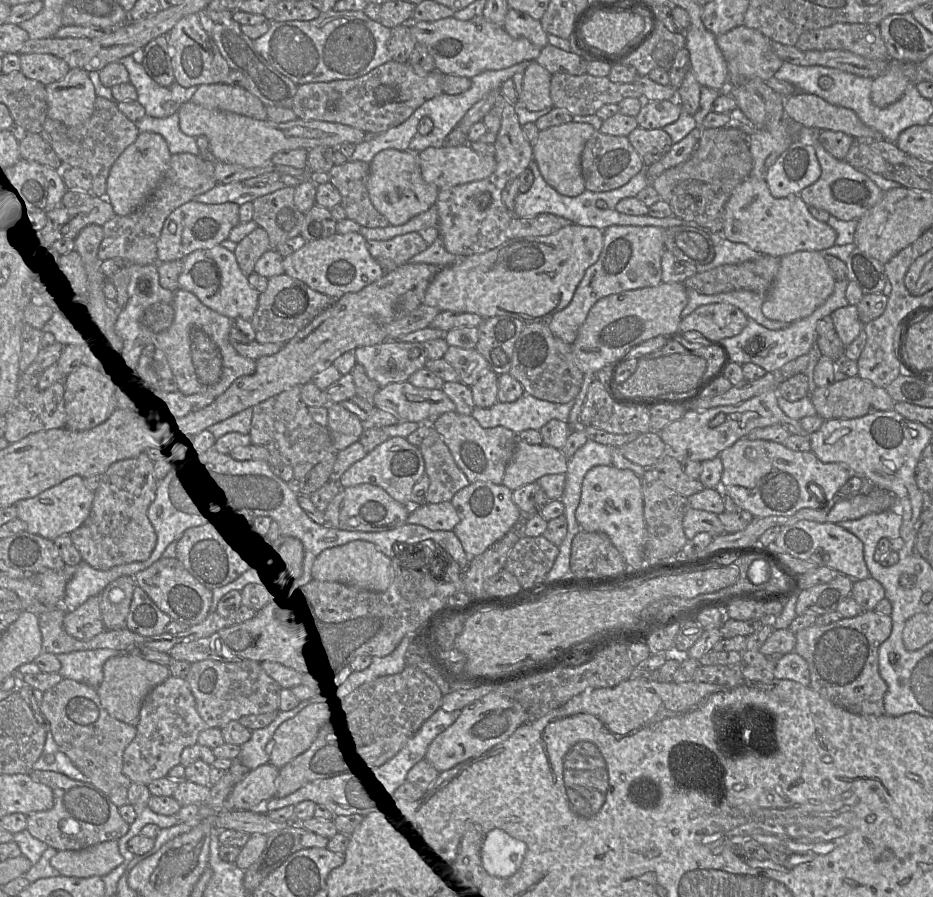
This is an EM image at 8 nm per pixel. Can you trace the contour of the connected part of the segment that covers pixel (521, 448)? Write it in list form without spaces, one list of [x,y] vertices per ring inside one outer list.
[[[519,439],[502,484],[514,491],[548,474],[566,474],[568,459],[560,449]]]

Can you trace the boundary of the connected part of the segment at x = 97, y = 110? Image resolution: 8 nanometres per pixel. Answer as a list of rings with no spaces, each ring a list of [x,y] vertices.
[[[97,96],[94,111],[89,119],[77,126],[46,118],[40,134],[52,146],[65,166],[79,167],[92,176],[91,194],[105,197],[110,169],[123,151],[131,145],[139,134],[135,123],[117,108],[117,102]]]

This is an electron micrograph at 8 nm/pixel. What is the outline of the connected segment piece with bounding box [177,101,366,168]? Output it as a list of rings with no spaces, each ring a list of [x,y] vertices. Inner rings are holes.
[[[192,101],[180,105],[177,113],[181,131],[194,138],[207,137],[209,150],[216,161],[241,165],[245,168],[262,166],[270,162],[272,156],[280,151],[311,149],[317,146],[336,148],[344,142],[358,144],[364,141],[366,135],[361,129],[335,122],[300,118],[282,123],[269,119],[256,120],[232,112],[208,109]]]

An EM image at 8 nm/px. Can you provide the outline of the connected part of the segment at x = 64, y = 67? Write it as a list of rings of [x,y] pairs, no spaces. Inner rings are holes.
[[[20,54],[21,72],[28,78],[37,80],[45,86],[61,80],[69,72],[69,65],[52,54]]]

